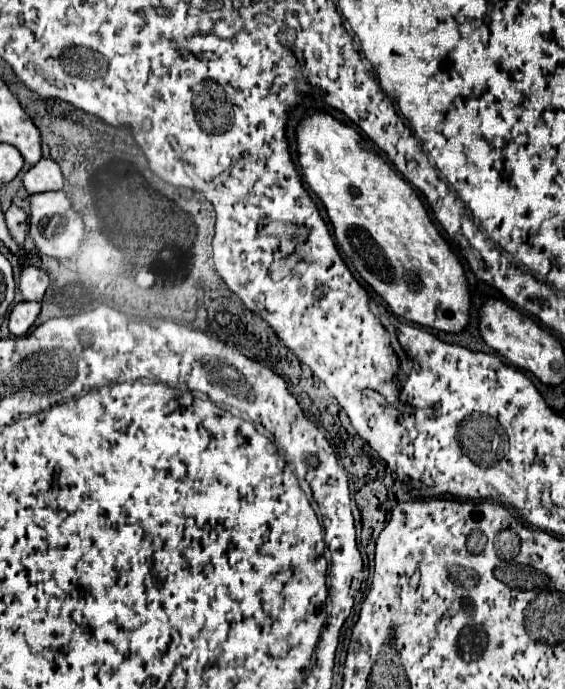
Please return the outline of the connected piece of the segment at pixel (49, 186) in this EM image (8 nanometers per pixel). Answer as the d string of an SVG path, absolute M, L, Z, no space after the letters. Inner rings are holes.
M43 158L39 164L31 166L23 178L23 186L29 194L49 192L49 190L61 190L63 188L63 176L57 162Z

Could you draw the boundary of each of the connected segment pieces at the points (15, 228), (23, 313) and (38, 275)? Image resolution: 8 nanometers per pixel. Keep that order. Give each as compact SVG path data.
M11 206L7 212L5 212L5 218L7 218L7 226L13 234L13 238L23 244L25 238L27 238L27 228L29 228L29 220L27 220L27 212L19 206Z
M19 302L9 314L9 330L13 336L25 336L35 324L41 310L41 302Z
M25 266L19 278L19 288L25 300L41 300L45 290L49 288L49 276L35 266Z

